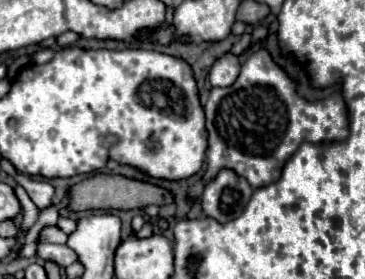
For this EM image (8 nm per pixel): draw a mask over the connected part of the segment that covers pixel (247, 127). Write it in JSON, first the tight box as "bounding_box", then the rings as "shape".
{"bounding_box":[188,50,348,202],"shape":[[[256,50],[252,52],[246,62],[242,64],[240,76],[236,82],[228,88],[212,88],[208,102],[204,106],[206,112],[206,130],[210,136],[210,146],[208,146],[208,168],[204,176],[190,186],[188,190],[188,200],[190,202],[200,202],[200,196],[204,192],[204,186],[216,178],[220,170],[232,170],[238,176],[246,178],[252,188],[262,188],[280,178],[282,166],[286,160],[300,148],[300,144],[310,142],[310,144],[322,144],[322,142],[342,142],[348,138],[348,108],[340,92],[334,92],[332,96],[318,100],[318,102],[308,102],[296,92],[298,82],[288,76],[288,72],[276,64],[270,56],[268,50]]]}

